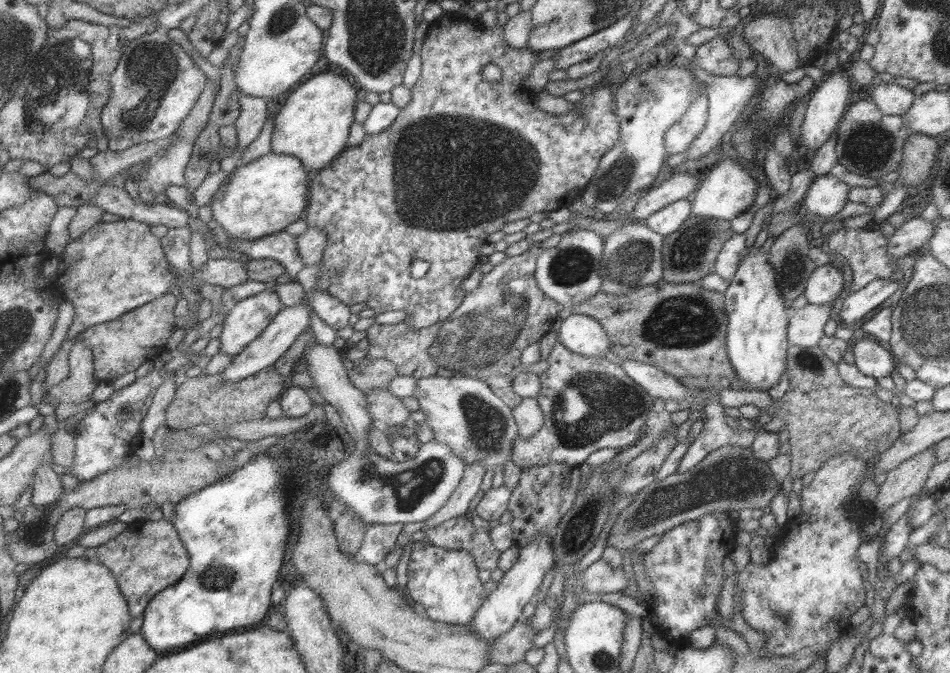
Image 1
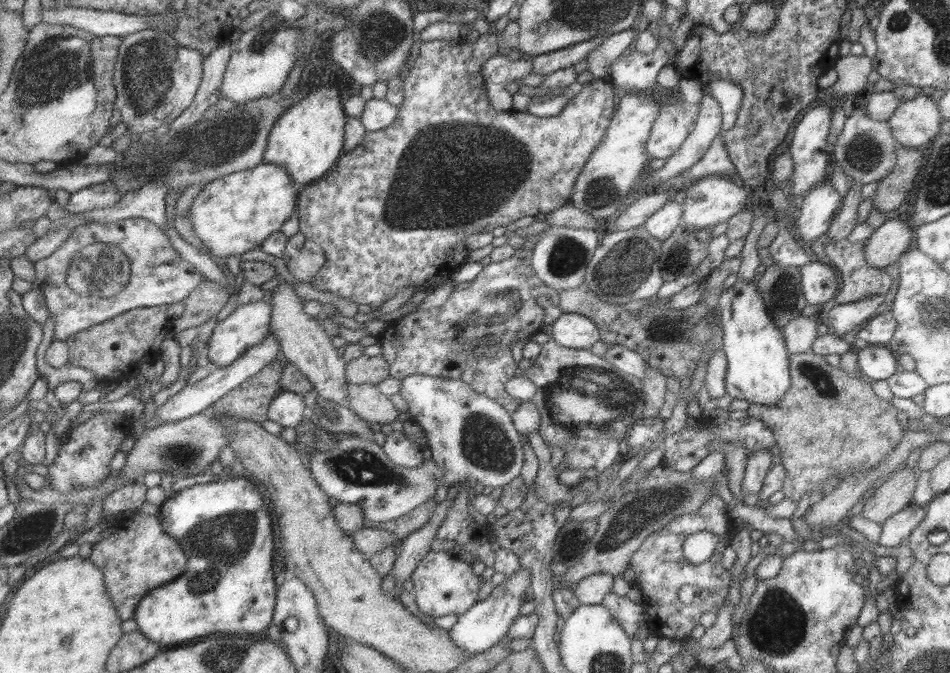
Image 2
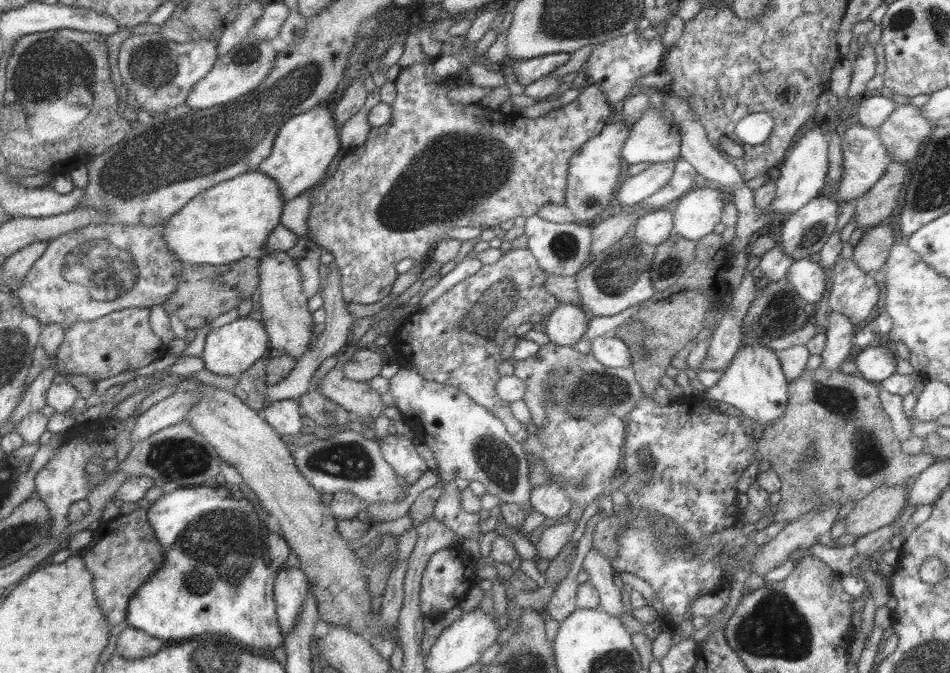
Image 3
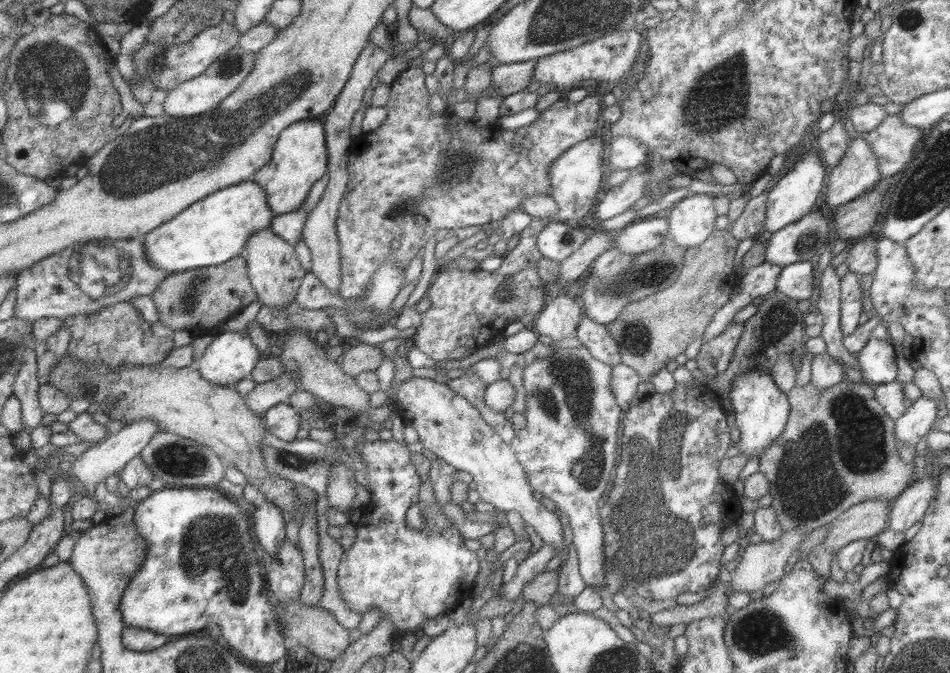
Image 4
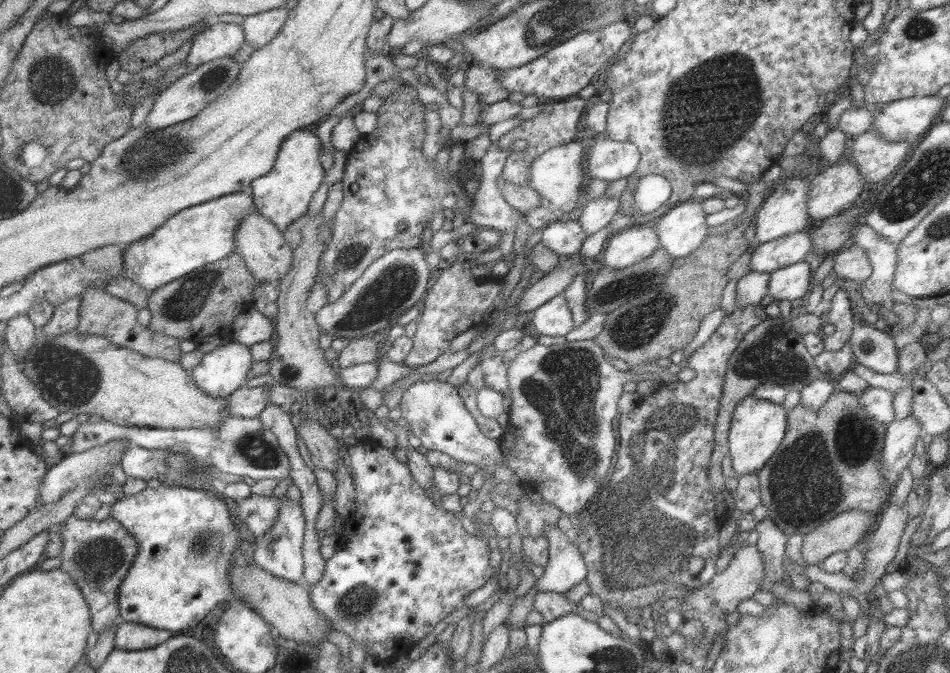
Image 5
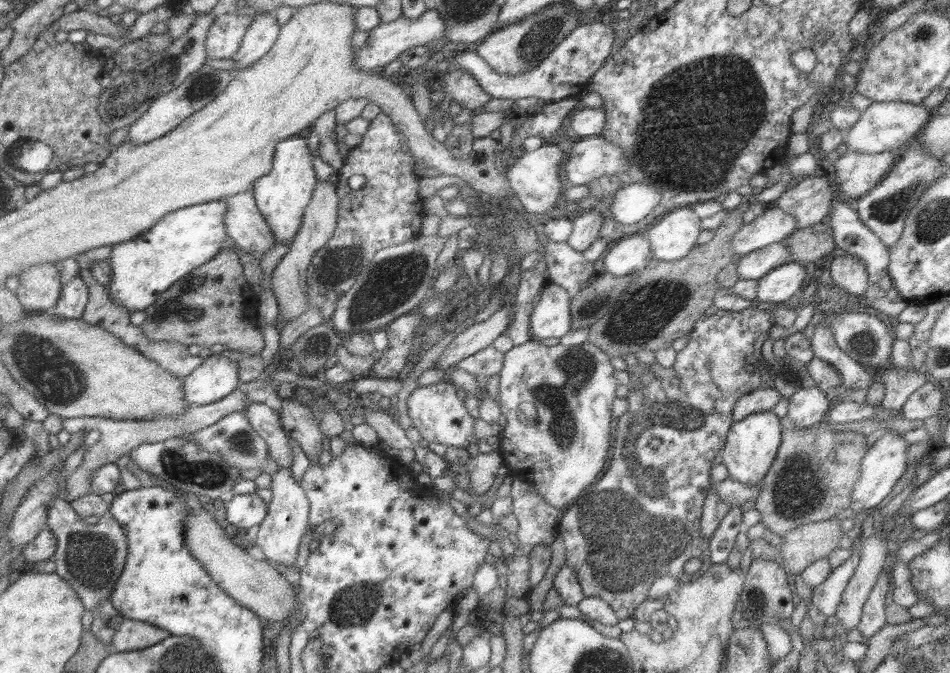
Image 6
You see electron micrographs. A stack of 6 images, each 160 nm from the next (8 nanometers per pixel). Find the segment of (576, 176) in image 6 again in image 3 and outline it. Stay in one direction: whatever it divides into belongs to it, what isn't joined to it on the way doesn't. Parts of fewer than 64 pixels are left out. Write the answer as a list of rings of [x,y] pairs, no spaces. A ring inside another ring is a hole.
[[[653,109],[643,112],[629,128],[629,136],[621,147],[621,158],[627,165],[637,162],[660,163],[676,158],[680,154],[680,135],[676,126],[669,126]]]

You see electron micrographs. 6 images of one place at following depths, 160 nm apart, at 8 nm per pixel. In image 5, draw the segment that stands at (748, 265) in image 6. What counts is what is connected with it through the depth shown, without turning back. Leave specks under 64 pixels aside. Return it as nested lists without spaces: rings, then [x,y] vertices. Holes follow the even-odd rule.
[[[809,228],[762,242],[753,247],[750,265],[753,271],[768,272],[795,264],[811,252]]]

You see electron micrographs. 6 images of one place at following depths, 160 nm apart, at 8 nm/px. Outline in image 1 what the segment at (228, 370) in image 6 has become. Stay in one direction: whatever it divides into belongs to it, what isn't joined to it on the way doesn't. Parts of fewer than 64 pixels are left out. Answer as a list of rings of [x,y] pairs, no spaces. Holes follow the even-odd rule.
[[[271,287],[236,301],[221,323],[221,334],[217,338],[218,352],[227,356],[242,352],[249,342],[261,334],[282,307],[275,289]]]

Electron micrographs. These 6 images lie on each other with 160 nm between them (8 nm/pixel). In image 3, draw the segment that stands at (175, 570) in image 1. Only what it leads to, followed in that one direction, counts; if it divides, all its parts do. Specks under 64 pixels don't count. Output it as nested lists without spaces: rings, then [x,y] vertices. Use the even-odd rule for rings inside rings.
[[[138,507],[133,512],[119,514],[94,531],[93,542],[81,552],[87,568],[93,572],[99,606],[107,614],[110,626],[127,622],[131,599],[163,565],[164,546],[151,524],[149,508]]]

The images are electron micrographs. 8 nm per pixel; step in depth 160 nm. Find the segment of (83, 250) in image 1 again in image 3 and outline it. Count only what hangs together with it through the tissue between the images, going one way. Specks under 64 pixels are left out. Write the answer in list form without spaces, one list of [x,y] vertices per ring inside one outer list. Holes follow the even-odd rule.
[[[93,224],[54,238],[49,243],[49,248],[41,255],[41,258],[34,264],[34,268],[27,273],[22,285],[16,290],[17,296],[21,299],[24,310],[27,314],[35,316],[44,325],[57,324],[67,327],[82,321],[94,321],[117,310],[125,308],[152,308],[156,304],[165,304],[176,288],[178,288],[178,276],[182,272],[182,262],[170,251],[167,250],[167,241],[160,228],[147,225],[122,225],[119,224]]]

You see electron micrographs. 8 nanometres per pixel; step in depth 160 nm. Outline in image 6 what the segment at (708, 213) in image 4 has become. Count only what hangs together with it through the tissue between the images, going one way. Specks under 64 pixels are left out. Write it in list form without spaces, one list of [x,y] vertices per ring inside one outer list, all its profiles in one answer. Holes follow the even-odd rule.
[[[691,206],[669,210],[643,235],[650,242],[651,252],[660,261],[683,258],[696,245],[702,231],[700,218]]]

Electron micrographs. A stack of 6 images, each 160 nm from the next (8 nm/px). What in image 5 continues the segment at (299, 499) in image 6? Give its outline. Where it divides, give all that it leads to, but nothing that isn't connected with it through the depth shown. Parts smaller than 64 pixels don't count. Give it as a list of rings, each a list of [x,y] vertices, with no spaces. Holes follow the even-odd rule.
[[[285,495],[280,497],[280,509],[273,526],[263,536],[254,537],[254,553],[252,559],[256,566],[271,576],[296,583],[302,576],[302,538],[304,520],[301,507],[297,503],[286,501]]]

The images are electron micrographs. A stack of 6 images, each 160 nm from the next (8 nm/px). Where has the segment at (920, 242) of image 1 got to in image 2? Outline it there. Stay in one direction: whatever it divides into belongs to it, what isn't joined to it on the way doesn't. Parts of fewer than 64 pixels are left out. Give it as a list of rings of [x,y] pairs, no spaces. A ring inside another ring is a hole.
[[[888,219],[865,240],[865,260],[869,266],[884,268],[913,246],[913,226],[906,221]]]

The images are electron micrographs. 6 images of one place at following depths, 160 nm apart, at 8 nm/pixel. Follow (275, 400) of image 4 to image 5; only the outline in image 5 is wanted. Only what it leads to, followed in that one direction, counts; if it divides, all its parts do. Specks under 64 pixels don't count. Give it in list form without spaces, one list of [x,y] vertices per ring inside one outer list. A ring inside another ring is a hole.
[[[270,384],[264,386],[255,386],[255,388],[247,388],[245,386],[235,390],[225,398],[226,411],[228,416],[257,419],[258,414],[268,404],[267,389]]]

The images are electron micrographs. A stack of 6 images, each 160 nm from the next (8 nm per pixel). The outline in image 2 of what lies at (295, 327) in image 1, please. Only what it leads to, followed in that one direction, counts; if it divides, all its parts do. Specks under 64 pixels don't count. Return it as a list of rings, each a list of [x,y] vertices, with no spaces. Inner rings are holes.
[[[267,334],[267,338],[263,338],[263,342],[257,342],[253,348],[247,350],[243,356],[235,358],[229,366],[221,366],[211,371],[206,378],[195,382],[191,386],[184,386],[177,394],[169,398],[164,405],[157,407],[156,415],[159,424],[166,422],[178,421],[196,414],[201,413],[213,402],[217,402],[221,396],[227,394],[229,390],[239,386],[247,378],[253,376],[261,368],[267,367],[269,363],[280,358],[279,344],[275,342],[275,338],[271,334]]]

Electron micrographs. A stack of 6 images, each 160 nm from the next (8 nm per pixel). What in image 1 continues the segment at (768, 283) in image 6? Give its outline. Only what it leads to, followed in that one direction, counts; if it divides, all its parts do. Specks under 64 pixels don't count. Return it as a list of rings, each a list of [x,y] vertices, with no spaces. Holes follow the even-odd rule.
[[[835,263],[817,265],[806,280],[803,294],[808,303],[825,304],[837,298],[843,290],[843,276]]]

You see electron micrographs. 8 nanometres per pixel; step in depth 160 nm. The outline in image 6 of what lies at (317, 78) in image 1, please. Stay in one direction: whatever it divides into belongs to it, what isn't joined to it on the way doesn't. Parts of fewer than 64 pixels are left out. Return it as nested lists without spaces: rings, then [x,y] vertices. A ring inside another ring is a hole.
[[[293,135],[275,145],[271,170],[253,181],[251,192],[257,210],[265,219],[274,238],[274,244],[289,246],[297,234],[302,216],[315,190],[318,179],[312,163],[312,154],[307,149],[307,139]]]

